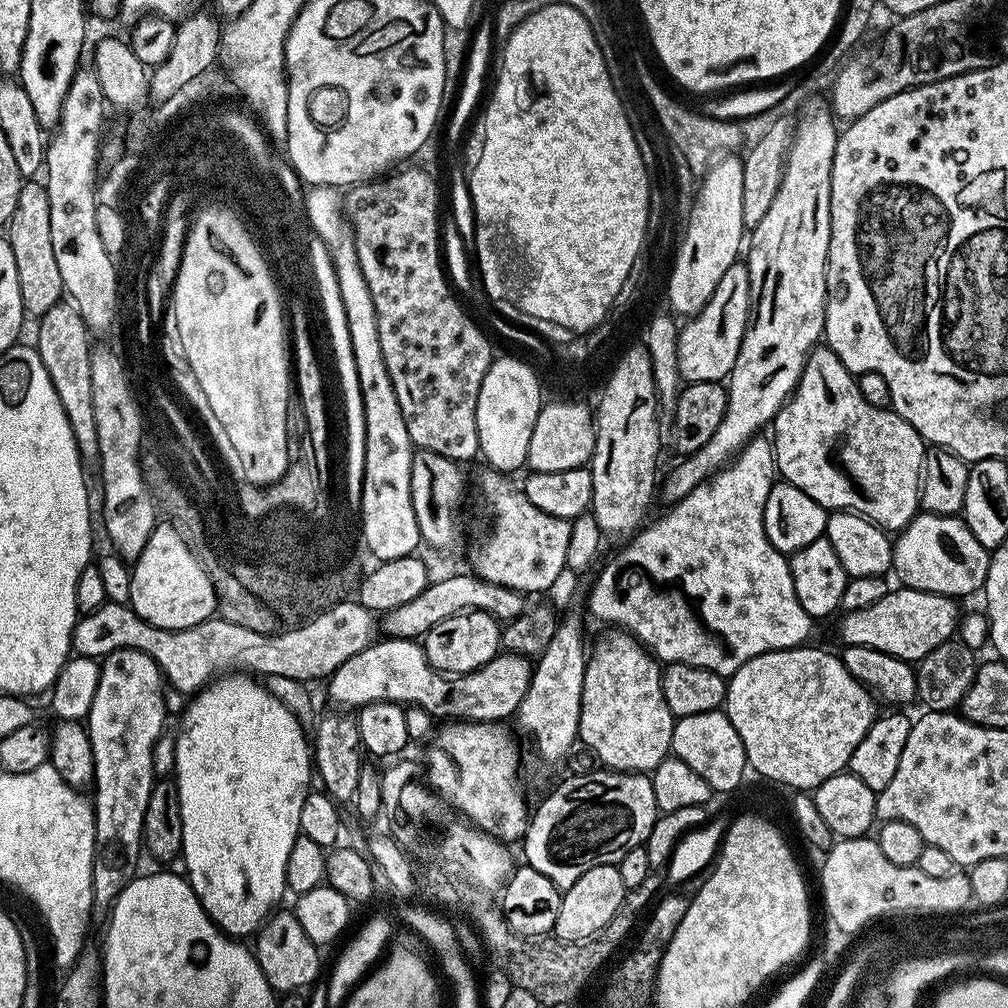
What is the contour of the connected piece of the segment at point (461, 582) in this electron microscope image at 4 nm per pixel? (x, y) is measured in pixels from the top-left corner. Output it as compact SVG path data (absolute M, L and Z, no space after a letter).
M467 571L460 572L457 576L444 576L441 580L433 579L414 598L411 602L406 602L406 606L398 606L394 610L383 613L382 628L384 628L389 637L397 640L416 640L422 638L438 622L446 622L459 612L488 612L495 620L507 622L516 619L521 612L525 611L526 604L523 604L521 593L510 590L506 586L498 586L480 579L475 574L469 574Z

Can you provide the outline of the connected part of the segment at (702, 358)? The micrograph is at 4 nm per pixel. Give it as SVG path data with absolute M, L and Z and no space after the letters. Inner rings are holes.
M737 262L722 274L722 282L718 282L718 290L712 292L710 302L688 324L679 329L677 338L677 362L681 381L724 382L732 374L734 358L738 358L738 350L742 346L744 331L748 325L748 307L750 306L750 282L748 281L748 265Z

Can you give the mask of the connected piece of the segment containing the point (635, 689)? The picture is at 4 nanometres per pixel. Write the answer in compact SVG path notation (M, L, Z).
M608 630L600 640L596 653L587 657L582 682L582 706L580 707L579 743L592 748L592 752L601 760L605 769L613 772L652 771L669 759L672 752L672 731L676 720L666 698L662 694L661 665L655 656L636 639L623 630Z

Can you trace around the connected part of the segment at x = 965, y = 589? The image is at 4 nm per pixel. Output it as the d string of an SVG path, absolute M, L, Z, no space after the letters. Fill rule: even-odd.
M921 511L905 528L900 529L892 546L891 571L896 572L899 583L905 588L933 592L943 596L961 598L971 592L979 593L984 587L984 579L988 577L989 549L984 548L974 534L965 526L959 515L939 516L933 512Z

